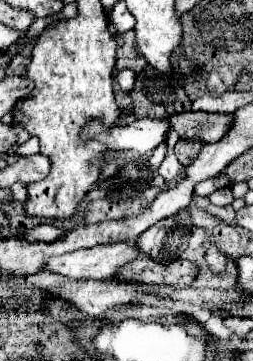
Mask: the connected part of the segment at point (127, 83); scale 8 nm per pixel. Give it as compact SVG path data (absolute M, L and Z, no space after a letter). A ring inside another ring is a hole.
M130 69L118 71L116 81L118 81L118 85L120 85L124 91L132 91L132 89L134 89L134 83L136 83L136 73L130 71Z

